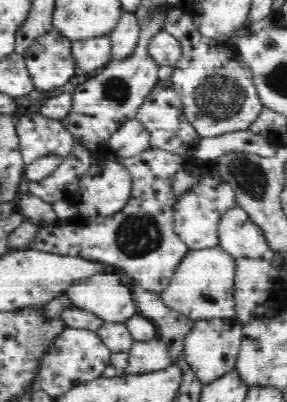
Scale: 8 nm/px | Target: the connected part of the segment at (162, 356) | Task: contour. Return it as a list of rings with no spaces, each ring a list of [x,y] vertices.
[[[162,340],[150,343],[135,342],[129,353],[129,362],[120,374],[128,376],[153,374],[171,363],[170,353]]]

